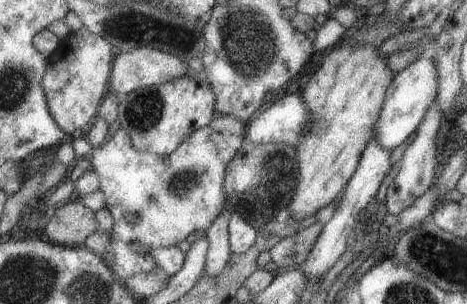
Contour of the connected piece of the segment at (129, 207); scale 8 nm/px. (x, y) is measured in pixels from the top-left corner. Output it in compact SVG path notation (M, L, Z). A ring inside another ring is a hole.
M215 115L208 125L192 131L170 156L134 151L123 129L91 149L87 159L98 175L105 207L114 221L109 235L111 253L116 257L109 268L116 278L123 282L130 275L150 272L156 267L150 256L133 256L132 245L148 249L170 247L185 240L192 231L205 232L210 227L226 205L223 177L227 163L246 138L245 128L246 124L238 118ZM126 214L136 216L136 222L128 222Z

